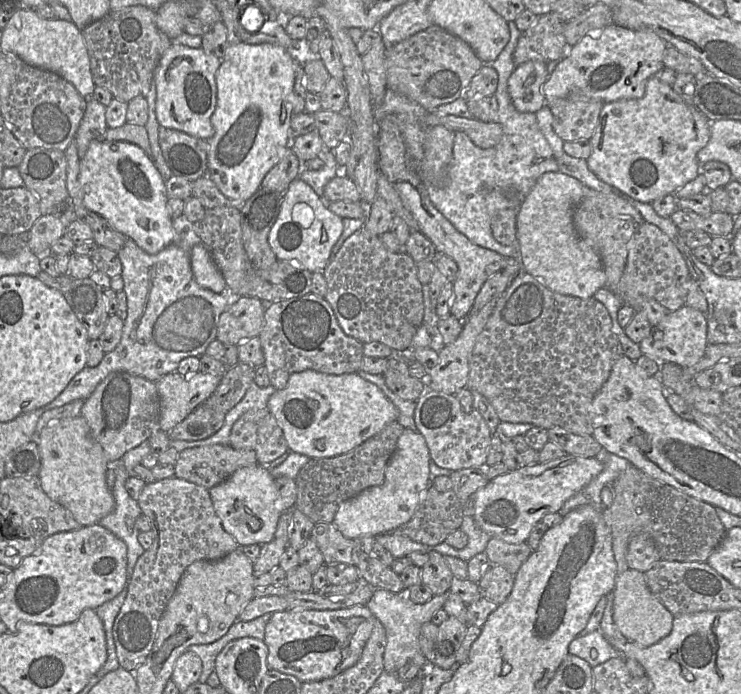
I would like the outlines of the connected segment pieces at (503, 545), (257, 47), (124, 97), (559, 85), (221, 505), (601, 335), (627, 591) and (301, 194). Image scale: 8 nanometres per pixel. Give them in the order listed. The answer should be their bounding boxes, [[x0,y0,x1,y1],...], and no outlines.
[[484,537,533,576],[204,43,295,205],[82,5,172,103],[542,24,668,105],[209,464,281,547],[467,269,623,435],[613,569,674,647],[268,177,343,273]]

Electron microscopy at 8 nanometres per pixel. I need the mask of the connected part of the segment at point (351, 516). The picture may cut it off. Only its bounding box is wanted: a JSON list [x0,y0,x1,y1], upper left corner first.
[332,429,431,539]

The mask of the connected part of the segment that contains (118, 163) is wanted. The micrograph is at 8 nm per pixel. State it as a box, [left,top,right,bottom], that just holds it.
[79,140,176,254]

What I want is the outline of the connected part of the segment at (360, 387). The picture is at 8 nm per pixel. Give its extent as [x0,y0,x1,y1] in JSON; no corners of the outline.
[267,370,399,458]

